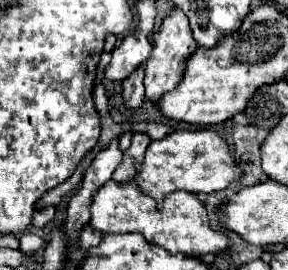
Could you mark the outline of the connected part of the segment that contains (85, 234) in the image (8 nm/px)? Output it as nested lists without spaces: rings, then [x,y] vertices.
[[[86,225],[86,229],[80,233],[80,249],[86,253],[90,247],[100,243],[100,239],[102,239],[102,233],[94,231],[90,225]]]

